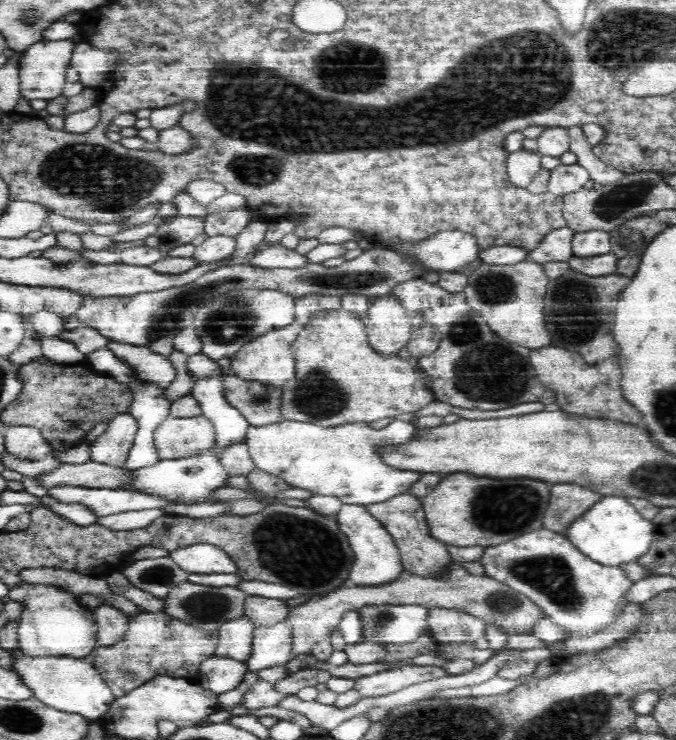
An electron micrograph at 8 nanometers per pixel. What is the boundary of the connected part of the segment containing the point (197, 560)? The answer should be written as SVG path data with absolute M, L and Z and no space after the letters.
M207 542L170 551L170 557L180 568L190 572L237 572L232 557L228 556L222 547Z

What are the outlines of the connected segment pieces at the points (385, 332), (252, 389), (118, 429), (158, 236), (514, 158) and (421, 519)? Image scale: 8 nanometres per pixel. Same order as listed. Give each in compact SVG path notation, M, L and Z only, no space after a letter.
M394 297L376 298L362 320L370 348L383 357L398 357L406 351L412 326L408 311Z
M231 373L224 375L221 383L226 402L240 411L249 424L265 425L282 419L279 410L281 389L271 389Z
M127 413L114 416L106 431L90 444L88 448L90 460L115 468L124 467L134 431L133 418Z
M178 214L169 221L159 224L154 234L141 240L141 245L155 248L165 255L176 246L192 242L204 230L204 222Z
M523 149L509 154L507 175L513 186L527 189L540 170L542 170L542 162L539 153L531 153Z
M410 492L396 496L382 504L369 505L369 511L382 521L396 540L395 543L402 555L402 564L405 566L406 572L420 578L433 578L434 580L450 578L456 562L450 555L449 544L430 533L430 525L426 520L426 511L424 511L421 499L416 498Z

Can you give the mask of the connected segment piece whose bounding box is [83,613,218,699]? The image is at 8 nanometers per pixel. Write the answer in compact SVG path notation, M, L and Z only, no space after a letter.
M145 613L133 618L129 634L116 645L99 646L90 656L83 657L86 663L92 664L102 678L106 687L110 689L115 699L138 689L159 677L196 679L203 663L214 657L217 650L218 638L216 634L205 633L181 619L174 618L168 613Z

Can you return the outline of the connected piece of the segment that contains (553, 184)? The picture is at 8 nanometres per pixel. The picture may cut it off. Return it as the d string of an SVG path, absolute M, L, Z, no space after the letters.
M578 163L568 164L568 166L562 164L549 173L550 180L547 189L557 196L564 197L591 184L590 173Z

